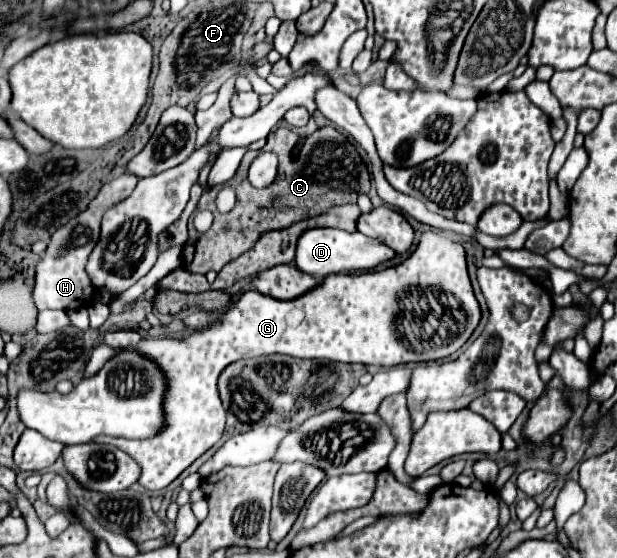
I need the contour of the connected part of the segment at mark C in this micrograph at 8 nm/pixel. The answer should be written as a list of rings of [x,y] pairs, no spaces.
[[[323,126],[315,130],[311,136],[305,138],[303,148],[297,150],[295,146],[301,140],[299,134],[295,134],[289,128],[277,128],[267,136],[267,144],[263,150],[275,152],[279,156],[279,174],[275,182],[265,190],[255,190],[247,180],[247,170],[251,160],[259,154],[249,150],[249,156],[243,158],[237,176],[231,178],[229,186],[237,192],[235,208],[227,214],[221,214],[215,206],[217,190],[211,188],[207,194],[199,200],[199,210],[213,212],[215,220],[213,226],[207,232],[197,232],[195,226],[189,226],[189,240],[183,246],[183,268],[197,274],[207,274],[209,270],[219,272],[227,262],[233,258],[239,258],[245,254],[245,250],[251,250],[261,234],[267,230],[281,230],[293,222],[313,218],[317,214],[323,214],[325,210],[357,202],[359,194],[367,194],[371,188],[371,174],[355,146],[337,132],[331,126]]]

